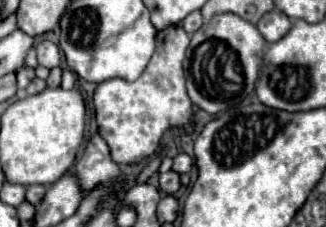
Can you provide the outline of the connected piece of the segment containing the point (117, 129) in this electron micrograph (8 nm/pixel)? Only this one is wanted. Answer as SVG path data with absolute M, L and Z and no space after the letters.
M176 24L176 26L168 26L162 32L158 32L158 40L160 40L158 48L152 56L150 64L146 66L146 70L138 76L138 80L126 82L120 78L112 78L112 80L98 84L98 88L94 92L98 134L102 134L102 138L108 142L110 154L116 164L138 164L138 162L146 160L148 156L152 156L158 150L158 144L160 144L164 132L170 128L184 128L188 134L194 132L194 112L192 112L192 102L190 102L190 98L186 94L186 86L184 86L183 66L188 44L190 44L190 36L184 32L184 28L180 24Z

